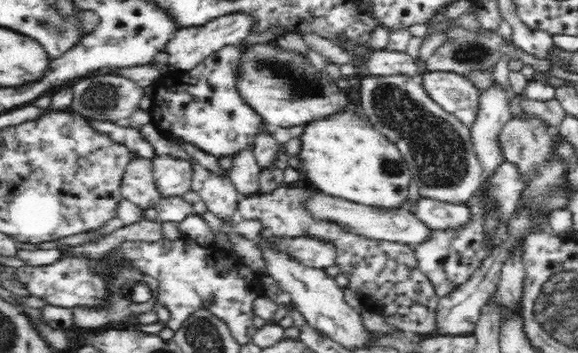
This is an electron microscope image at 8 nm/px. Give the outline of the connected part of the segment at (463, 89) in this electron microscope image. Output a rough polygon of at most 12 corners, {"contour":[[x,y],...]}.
{"contour":[[426,71],[429,96],[468,126],[480,88],[465,74]]}

